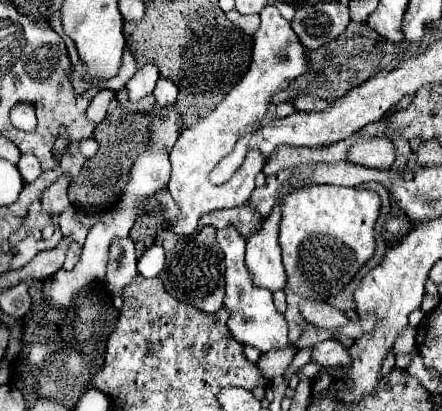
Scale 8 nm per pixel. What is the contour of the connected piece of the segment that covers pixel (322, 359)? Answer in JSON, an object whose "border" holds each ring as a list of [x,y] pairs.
{"border":[[[325,340],[313,346],[311,350],[311,360],[315,364],[319,364],[321,368],[333,368],[333,366],[343,366],[347,362],[351,362],[351,356],[347,352],[347,348],[339,342],[339,340]]]}

